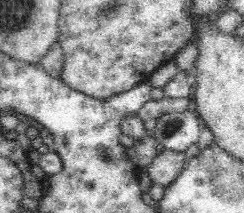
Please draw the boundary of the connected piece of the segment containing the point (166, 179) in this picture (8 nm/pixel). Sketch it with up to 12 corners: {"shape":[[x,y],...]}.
{"shape":[[165,149],[145,167],[153,184],[167,188],[185,169],[185,152]]}

